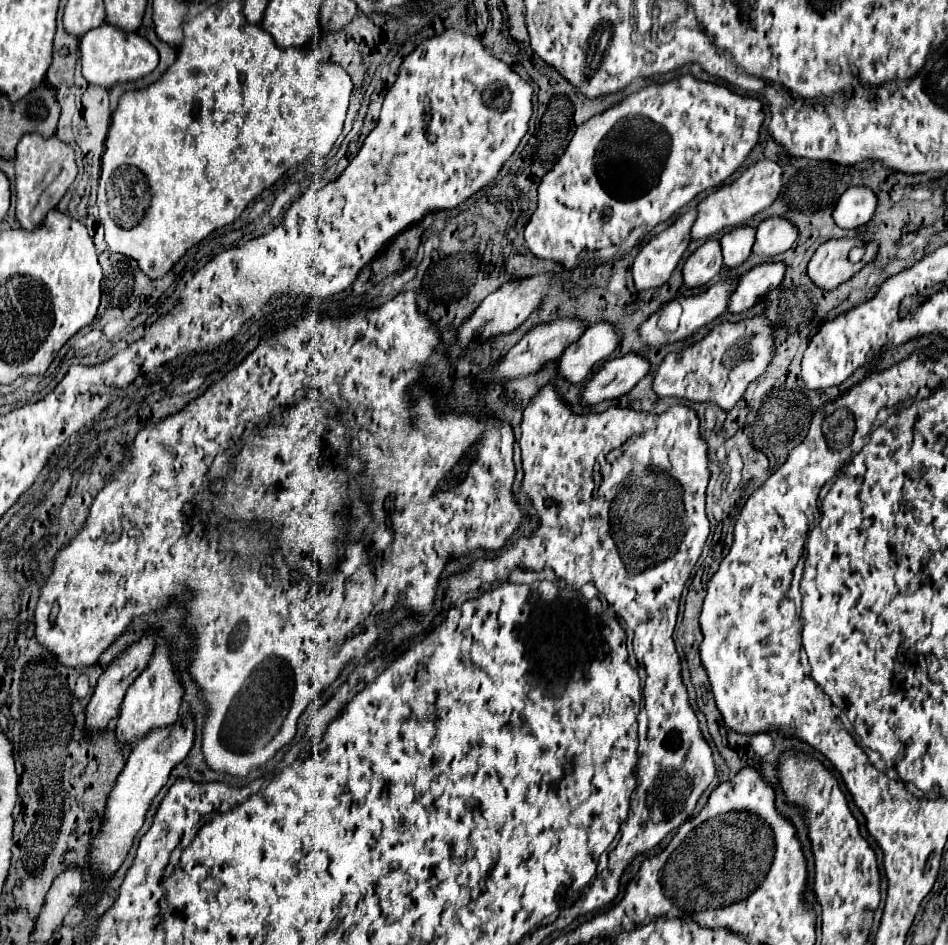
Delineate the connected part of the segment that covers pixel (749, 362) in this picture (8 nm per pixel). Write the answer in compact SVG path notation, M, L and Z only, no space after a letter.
M756 316L752 320L742 320L742 322L722 322L722 324L718 324L700 342L686 346L678 352L672 352L664 358L658 372L654 374L654 384L652 384L654 394L658 398L674 396L674 398L684 398L688 402L714 402L722 410L730 410L744 396L748 384L754 382L766 370L766 366L772 358L772 350L774 350L772 332L774 332L774 324L766 322L762 316Z

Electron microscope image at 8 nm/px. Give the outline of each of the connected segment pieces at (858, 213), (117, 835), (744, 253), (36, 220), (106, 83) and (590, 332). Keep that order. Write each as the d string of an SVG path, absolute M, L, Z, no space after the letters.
M848 188L836 202L832 218L842 230L854 230L872 218L876 210L876 196L868 188Z
M186 714L180 722L166 726L164 730L152 730L144 742L138 742L124 766L124 772L116 780L116 786L106 804L106 816L100 826L100 834L94 840L92 850L92 870L98 872L102 878L112 876L118 866L122 864L128 848L132 846L134 834L140 830L144 822L144 814L152 802L152 798L160 792L160 788L168 782L172 768L186 758L194 744L194 730L196 722L192 714Z
M742 226L742 228L734 228L732 232L728 232L720 238L722 258L728 268L738 268L750 256L752 244L754 244L754 234L756 234L754 228Z
M26 134L16 148L16 218L24 230L34 230L44 222L48 210L56 208L70 184L76 180L76 156L74 150L58 140L42 138L40 134Z
M104 22L80 38L82 76L102 88L112 88L116 82L130 82L150 74L158 66L158 50L140 34L124 32L118 26Z
M610 324L590 326L574 346L568 346L558 358L556 376L568 384L580 384L588 378L588 370L618 348L618 334Z

